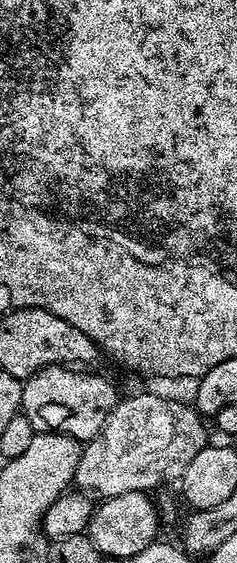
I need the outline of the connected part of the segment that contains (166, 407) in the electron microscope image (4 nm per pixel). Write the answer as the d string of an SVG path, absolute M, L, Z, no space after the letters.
M156 394L121 397L106 418L106 424L102 424L102 432L83 443L74 479L75 489L89 496L100 494L101 499L106 499L122 492L152 492L155 486L175 483L182 472L186 472L190 460L194 460L194 456L198 456L198 452L202 452L202 448L210 442L208 430L204 427L205 419L191 405L188 406L183 406L172 398L159 398Z

